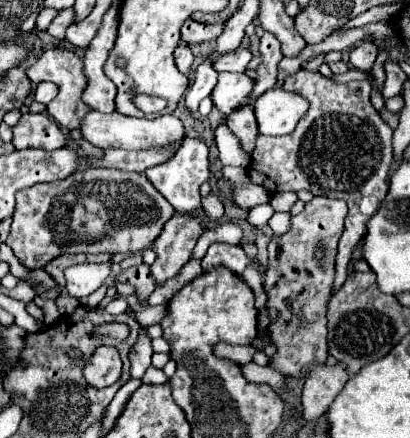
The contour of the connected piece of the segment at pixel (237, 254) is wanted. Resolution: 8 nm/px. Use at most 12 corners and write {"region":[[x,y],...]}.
{"region":[[213,243],[201,259],[203,271],[225,265],[243,273],[247,267],[263,275],[267,269],[241,247]]}

